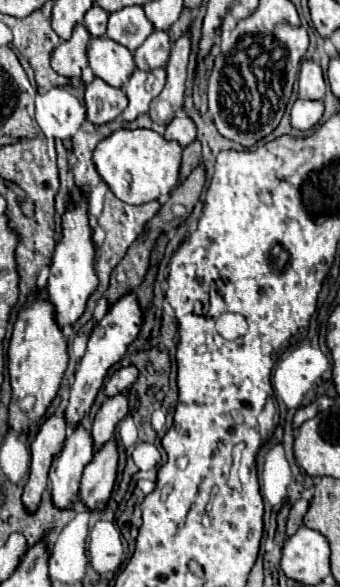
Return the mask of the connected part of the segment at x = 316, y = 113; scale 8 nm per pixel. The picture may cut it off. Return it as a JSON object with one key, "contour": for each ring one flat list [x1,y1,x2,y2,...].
{"contour":[[296,99,290,111,292,117,292,127,294,129,310,129,312,125,316,125,320,121,324,113,324,101,304,101,304,99]]}

